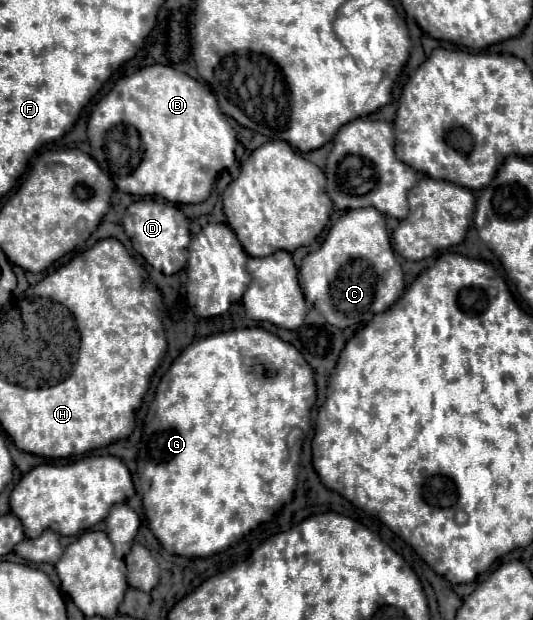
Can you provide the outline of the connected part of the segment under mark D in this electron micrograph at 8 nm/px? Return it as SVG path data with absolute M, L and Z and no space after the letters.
M141 199L127 207L123 217L123 229L127 237L133 243L133 249L145 257L145 261L155 267L157 271L163 271L165 275L173 275L181 271L187 263L187 249L191 241L189 233L189 219L169 203L161 203L155 199Z

